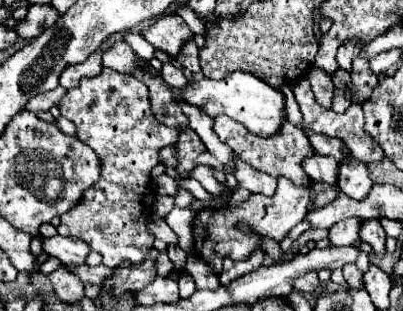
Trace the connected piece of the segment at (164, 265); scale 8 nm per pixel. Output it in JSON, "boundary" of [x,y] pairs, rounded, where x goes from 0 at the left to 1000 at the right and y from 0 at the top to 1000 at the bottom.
{"boundary":[[[397,810],[397,817],[392,817],[392,887],[422,887],[427,868],[432,868],[427,836],[417,830],[412,810]]]}

